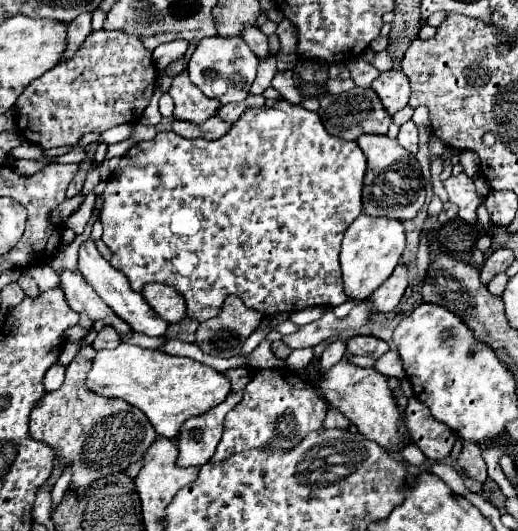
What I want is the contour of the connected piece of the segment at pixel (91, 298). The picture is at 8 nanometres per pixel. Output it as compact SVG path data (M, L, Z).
M65 270L61 274L61 282L59 286L65 290L65 298L69 302L69 306L79 312L81 316L91 318L93 322L103 320L105 324L113 326L121 336L131 334L131 326L123 322L121 318L117 318L117 314L113 314L113 310L109 310L109 306L105 306L105 302L95 294L95 290L85 282L85 278L81 278L81 272L69 272Z

